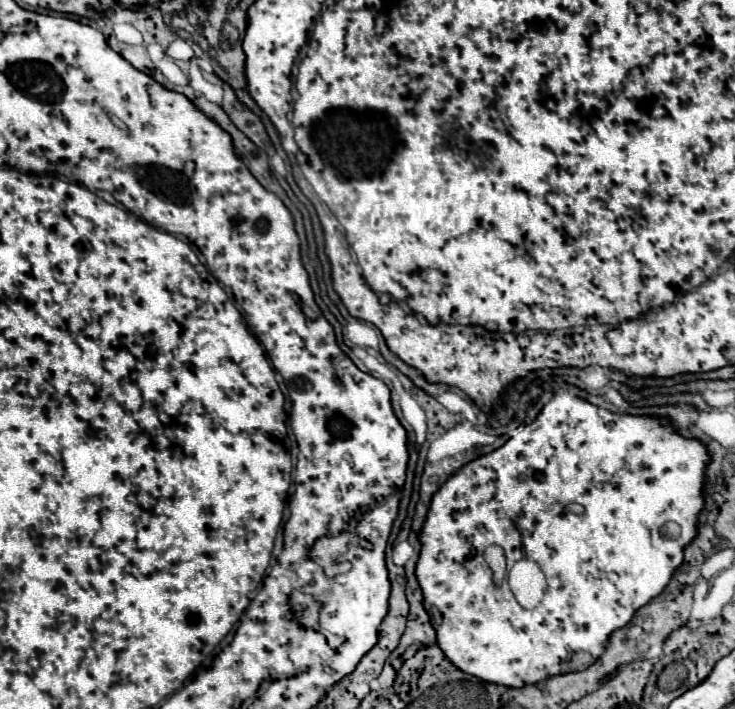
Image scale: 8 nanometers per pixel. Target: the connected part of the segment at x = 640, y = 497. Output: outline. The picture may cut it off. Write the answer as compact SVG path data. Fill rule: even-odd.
M557 391L555 397L537 415L537 419L531 424L528 420L521 424L503 449L495 449L495 451L471 461L469 465L459 469L433 495L433 501L431 501L431 507L429 507L429 513L427 513L427 519L425 519L425 525L421 531L423 549L421 549L421 555L417 561L415 575L423 589L425 609L431 615L431 621L435 623L435 629L437 629L437 643L445 651L447 659L465 673L471 673L483 681L507 685L507 687L523 687L527 683L537 683L537 681L543 681L545 677L557 675L557 673L583 671L591 663L595 663L597 657L605 651L609 633L619 627L625 627L639 607L647 605L653 597L657 597L669 583L673 571L681 565L683 547L687 543L691 543L691 539L697 533L695 525L697 525L699 511L703 509L701 489L703 489L703 481L705 481L703 473L705 473L707 463L709 463L709 455L707 455L705 447L695 439L685 439L681 435L675 435L675 431L667 419L617 415L617 413L593 407L583 399L571 397L565 391ZM489 545L501 545L507 559L529 557L541 565L549 587L547 587L545 599L535 609L525 611L515 601L507 583L503 583L503 585L493 583L493 573L483 559L483 551Z

